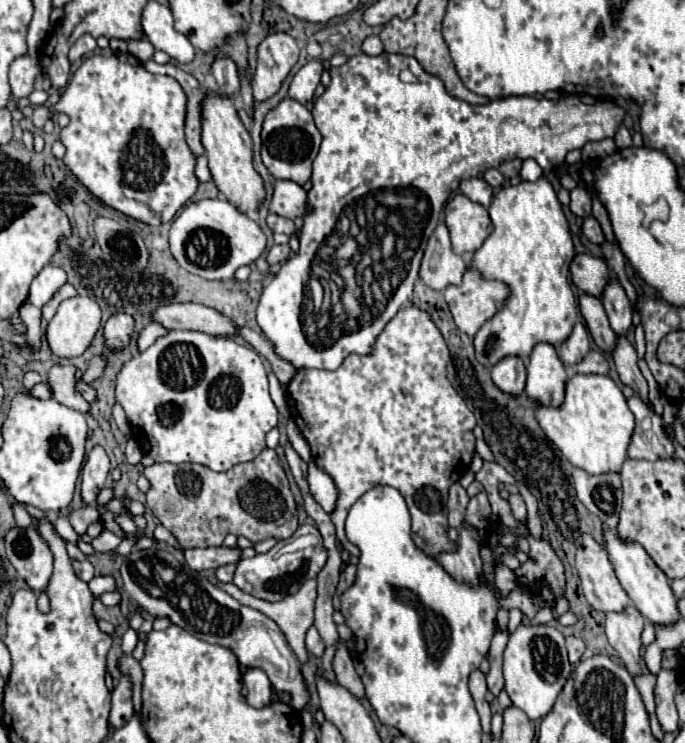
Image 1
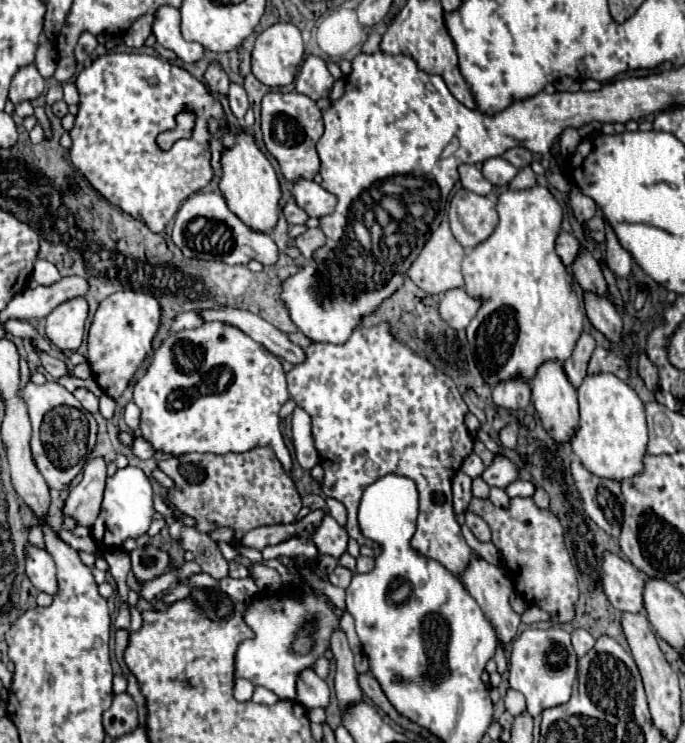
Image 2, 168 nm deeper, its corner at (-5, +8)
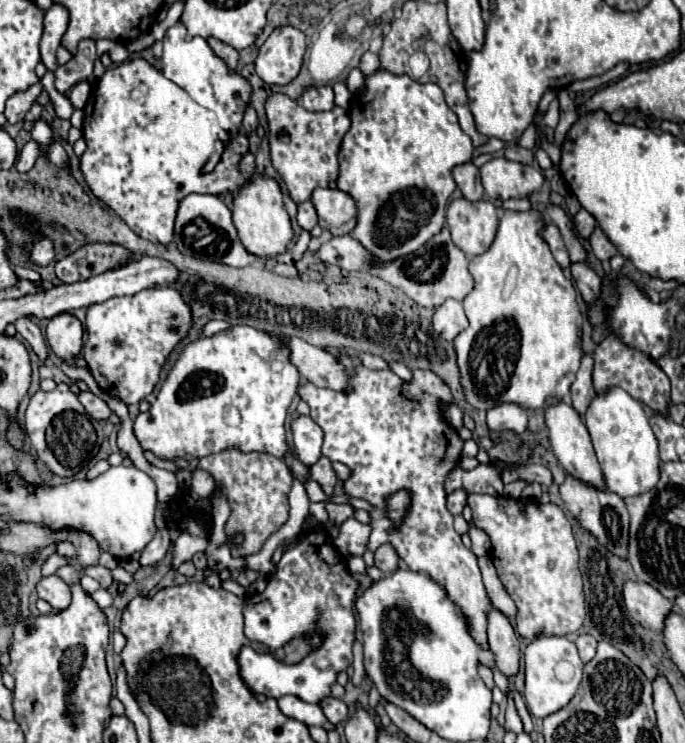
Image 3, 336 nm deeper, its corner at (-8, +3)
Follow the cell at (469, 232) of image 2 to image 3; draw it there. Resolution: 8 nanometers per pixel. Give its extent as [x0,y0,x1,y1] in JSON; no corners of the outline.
[447,198,497,258]

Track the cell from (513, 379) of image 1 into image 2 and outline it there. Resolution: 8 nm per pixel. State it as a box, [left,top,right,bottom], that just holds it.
[492,379,530,409]

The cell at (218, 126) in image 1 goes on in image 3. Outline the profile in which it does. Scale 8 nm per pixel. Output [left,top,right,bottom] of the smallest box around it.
[233,174,293,258]

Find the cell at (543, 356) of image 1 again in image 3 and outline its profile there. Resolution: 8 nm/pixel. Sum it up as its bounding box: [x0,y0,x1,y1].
[545,400,605,488]

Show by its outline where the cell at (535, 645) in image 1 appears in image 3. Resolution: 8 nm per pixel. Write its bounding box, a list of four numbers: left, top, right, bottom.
[523,636,583,718]

